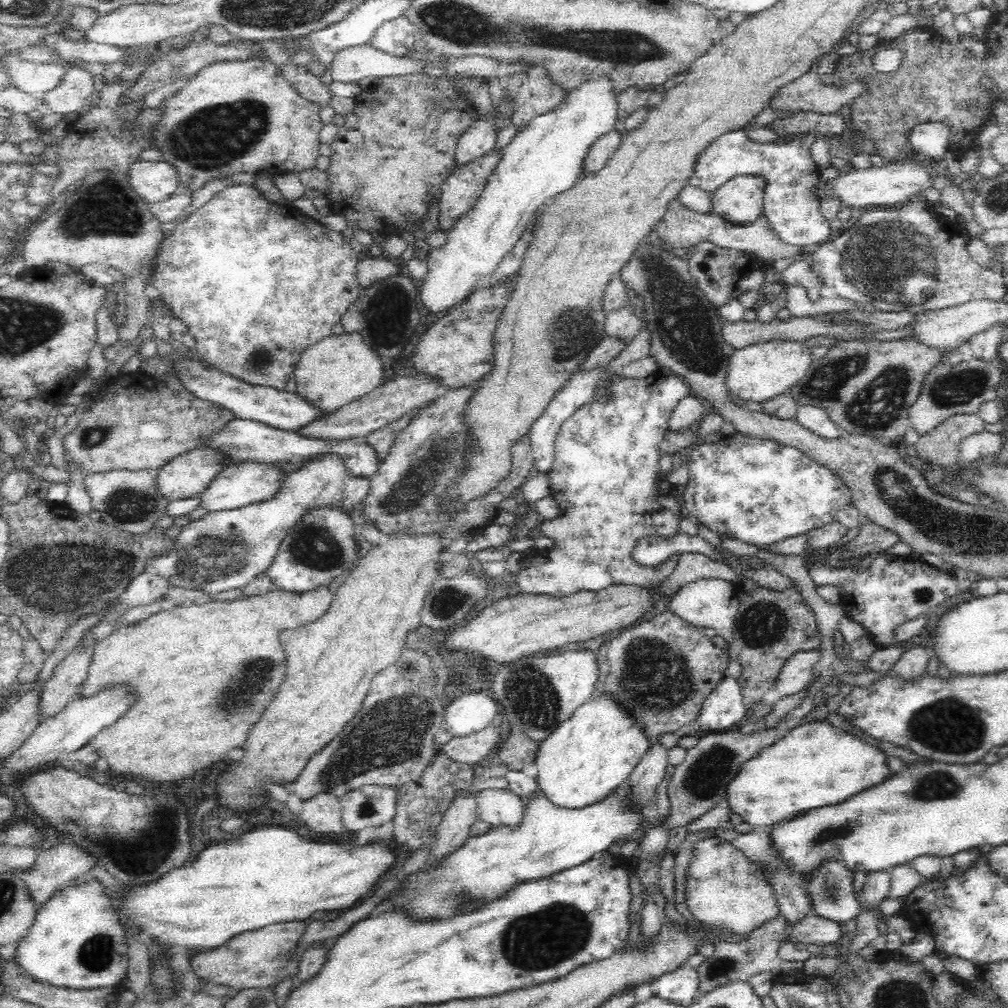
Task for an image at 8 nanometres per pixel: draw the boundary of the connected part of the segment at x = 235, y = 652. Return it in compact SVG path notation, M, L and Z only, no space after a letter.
M334 582L300 593L271 587L266 592L223 602L209 597L200 603L164 608L134 625L113 629L95 644L96 652L80 693L92 694L110 680L117 680L135 686L140 698L124 720L104 728L90 744L104 750L112 772L138 772L138 776L150 780L180 780L220 760L230 748L242 746L248 726L256 724L284 682L286 658L280 633L303 628L326 616L336 600L337 585Z

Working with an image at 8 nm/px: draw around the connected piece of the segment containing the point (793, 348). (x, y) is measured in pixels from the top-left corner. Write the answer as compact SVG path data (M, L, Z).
M773 340L738 348L730 356L726 378L724 378L724 387L726 387L726 391L732 401L740 405L746 402L767 403L790 392L789 390L806 376L812 359L811 349L803 343Z

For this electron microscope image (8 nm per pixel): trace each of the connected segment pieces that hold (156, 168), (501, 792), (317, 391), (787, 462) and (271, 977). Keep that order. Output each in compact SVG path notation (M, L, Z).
M138 161L127 168L134 189L149 204L164 200L182 188L178 171L166 161Z
M487 788L478 791L474 799L476 799L476 818L488 822L492 827L498 824L514 824L520 820L522 816L522 800L514 791L510 789Z
M359 332L321 338L316 344L306 348L295 364L297 392L312 405L316 405L316 408L329 412L342 408L383 383L384 367L380 362L381 357Z
M736 431L716 442L710 443L703 438L698 442L692 441L683 456L688 467L688 480L676 493L682 513L721 538L768 548L836 521L836 514L848 504L853 504L853 492L826 464L812 460L795 445L782 444L768 437L748 436Z
M307 921L280 922L256 932L240 934L222 946L198 953L191 960L192 970L210 985L222 984L240 992L244 989L274 988L282 980L296 980L299 973L299 944L306 932Z

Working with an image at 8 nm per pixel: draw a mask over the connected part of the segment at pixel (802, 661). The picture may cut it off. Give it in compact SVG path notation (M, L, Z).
M819 650L794 654L785 666L780 668L778 676L774 678L773 688L776 688L776 692L780 692L780 696L790 696L790 694L800 692L811 680L812 667L820 658Z

